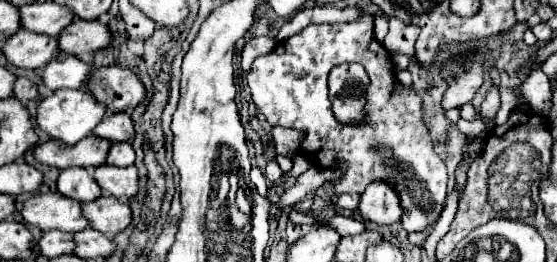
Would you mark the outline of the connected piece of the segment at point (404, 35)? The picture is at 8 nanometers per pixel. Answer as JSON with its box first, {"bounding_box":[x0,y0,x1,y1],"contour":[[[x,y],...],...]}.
{"bounding_box":[383,17,420,57],"contour":[[[395,17],[389,18],[389,31],[383,41],[383,46],[392,53],[404,53],[408,57],[415,54],[415,43],[420,29],[415,25],[404,25],[402,21],[396,21]]]}

